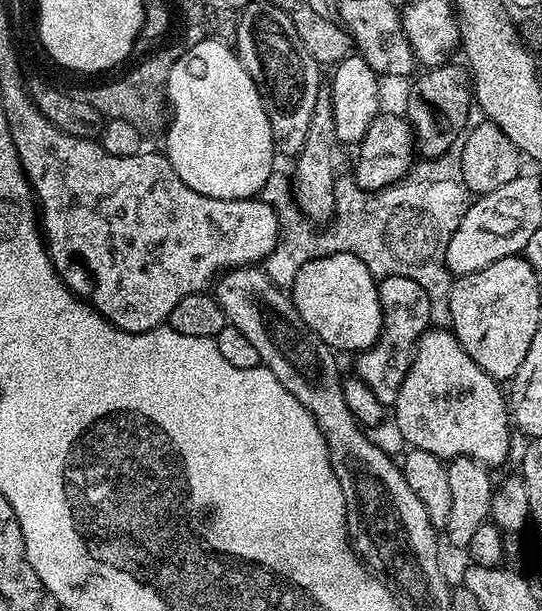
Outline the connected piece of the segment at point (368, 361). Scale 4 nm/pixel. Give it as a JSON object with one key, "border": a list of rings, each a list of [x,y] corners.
{"border":[[[389,276],[377,282],[379,299],[383,309],[383,331],[379,339],[362,351],[355,362],[354,373],[362,382],[373,388],[373,396],[381,400],[384,408],[394,407],[397,392],[401,392],[401,384],[411,367],[411,359],[415,356],[415,345],[419,338],[432,325],[429,292],[417,284],[417,280],[409,280],[409,276]]]}

